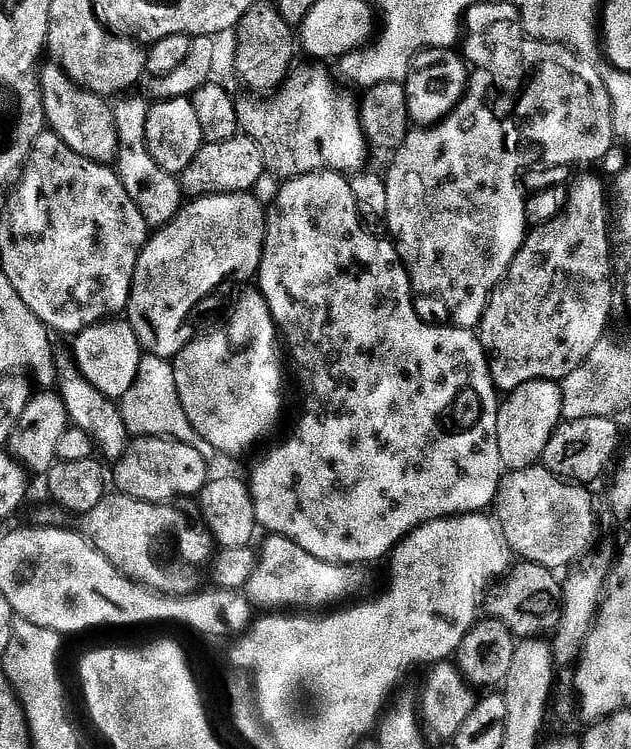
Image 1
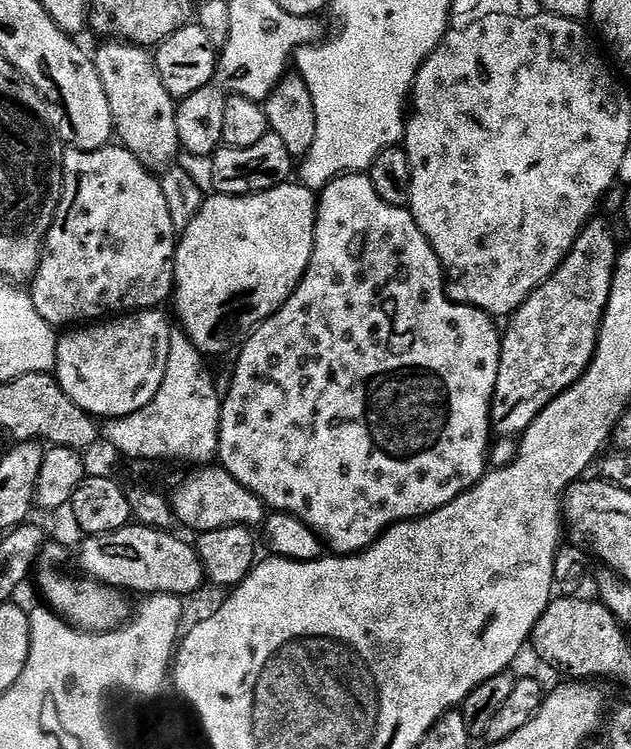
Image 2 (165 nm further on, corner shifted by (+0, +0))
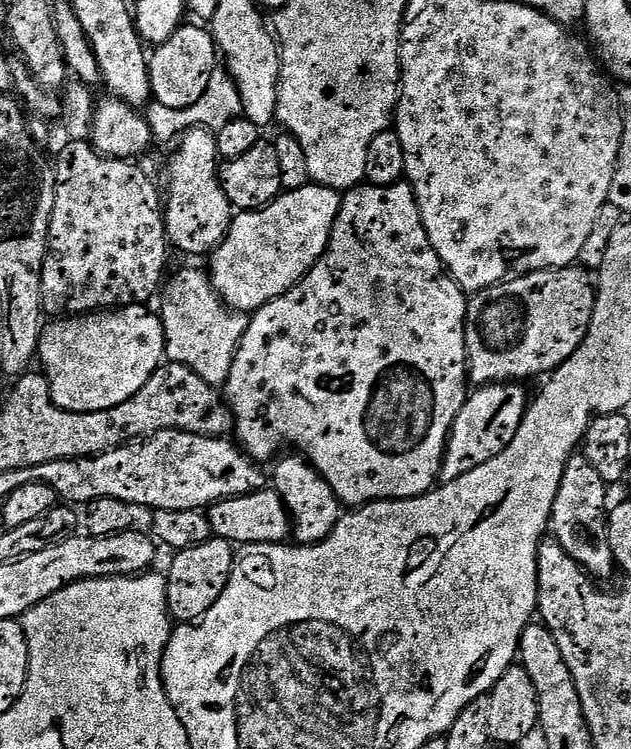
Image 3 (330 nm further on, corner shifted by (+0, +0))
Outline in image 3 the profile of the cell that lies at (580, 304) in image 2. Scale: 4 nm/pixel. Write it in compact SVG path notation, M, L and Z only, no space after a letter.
M500 382L495 386L484 386L467 397L466 407L458 417L458 423L454 429L454 435L451 437L450 443L446 449L447 467L453 468L456 474L473 472L475 468L480 468L486 462L490 462L495 456L501 456L508 451L508 447L516 441L518 430L524 421L524 414L530 407L530 396L528 400L528 392L523 383L520 382Z

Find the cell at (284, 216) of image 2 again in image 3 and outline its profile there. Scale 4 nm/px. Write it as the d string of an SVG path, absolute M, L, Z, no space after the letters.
M309 182L302 189L285 191L272 203L255 211L241 211L233 219L228 235L210 256L210 277L217 294L232 311L243 314L255 314L271 300L285 296L324 257L324 251L332 240L332 231L336 226L341 205L342 196L337 189Z

